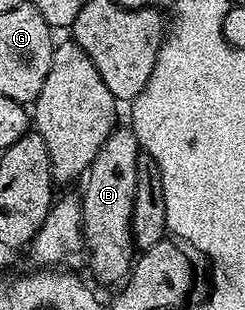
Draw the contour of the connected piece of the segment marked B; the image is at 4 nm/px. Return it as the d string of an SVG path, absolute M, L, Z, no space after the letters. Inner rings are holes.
M116 126L105 146L97 150L97 158L82 177L81 223L85 256L91 259L91 272L103 280L122 281L133 267L137 249L131 238L131 215L135 205L137 162L141 149L134 130L129 126Z

